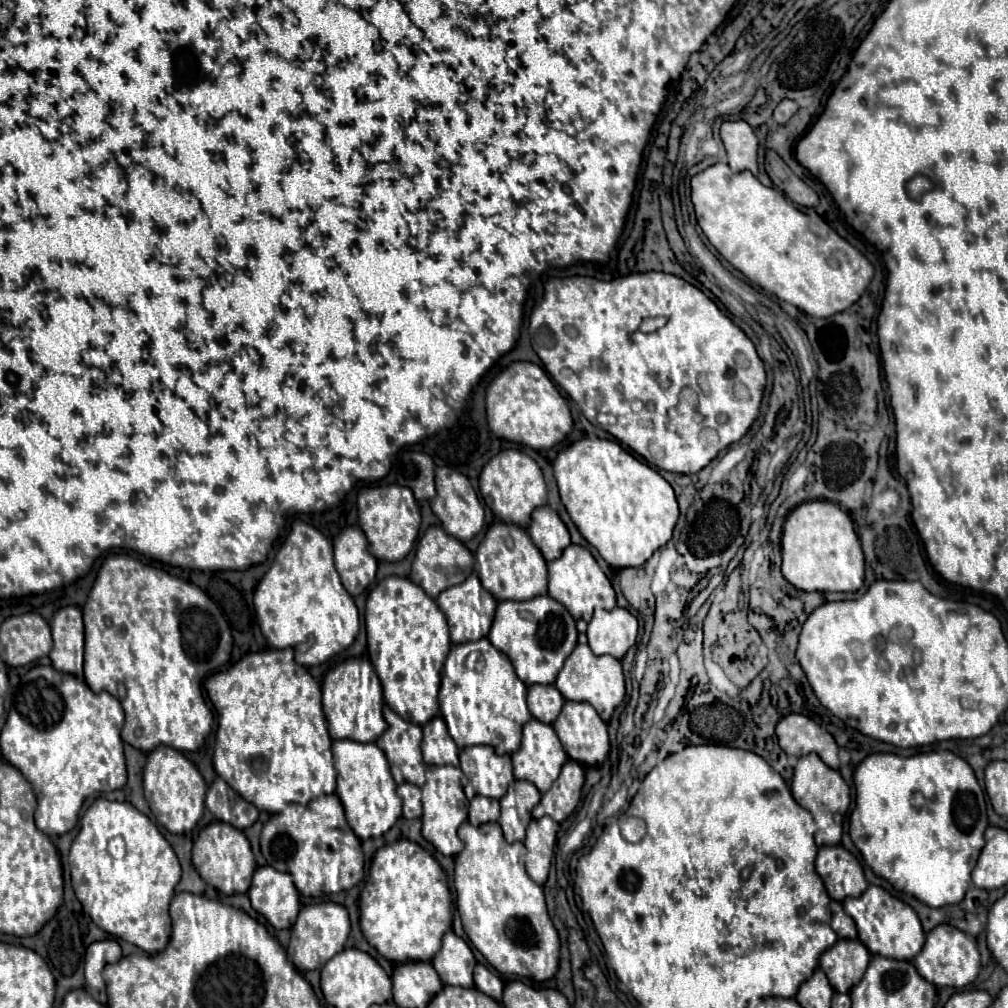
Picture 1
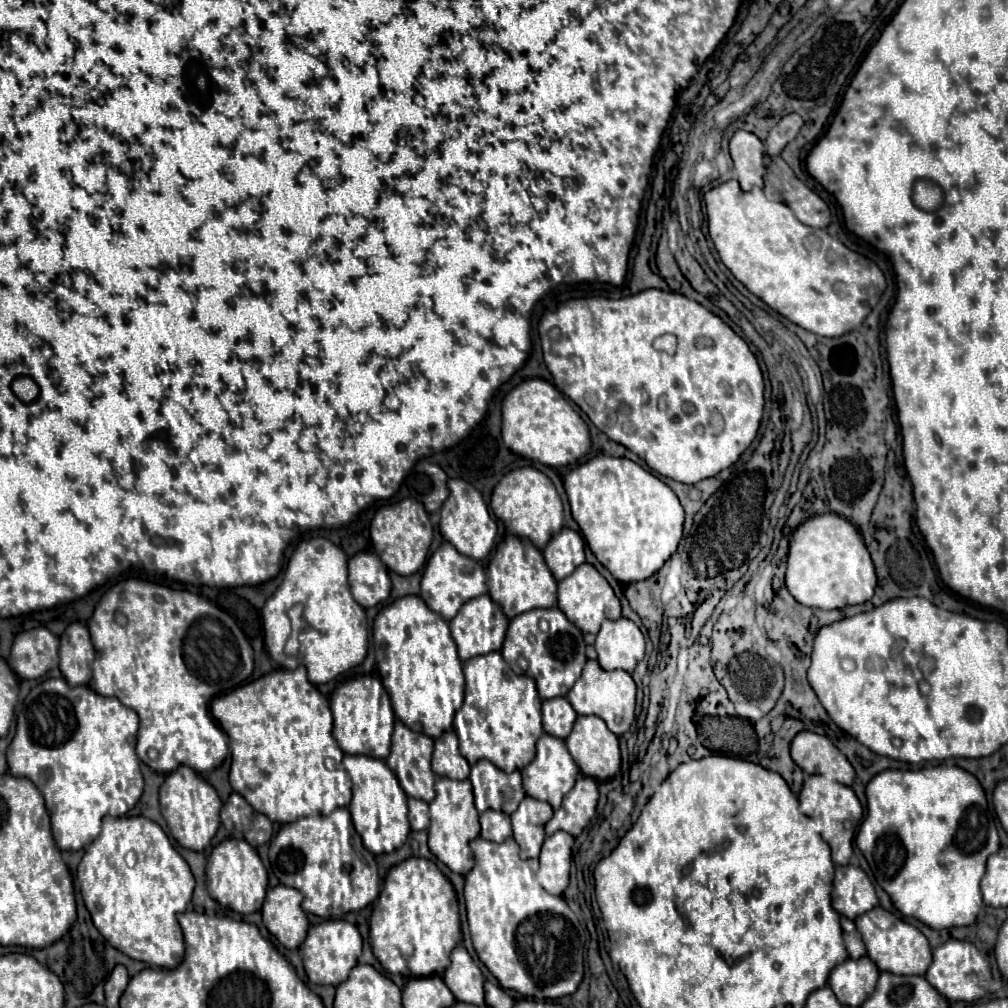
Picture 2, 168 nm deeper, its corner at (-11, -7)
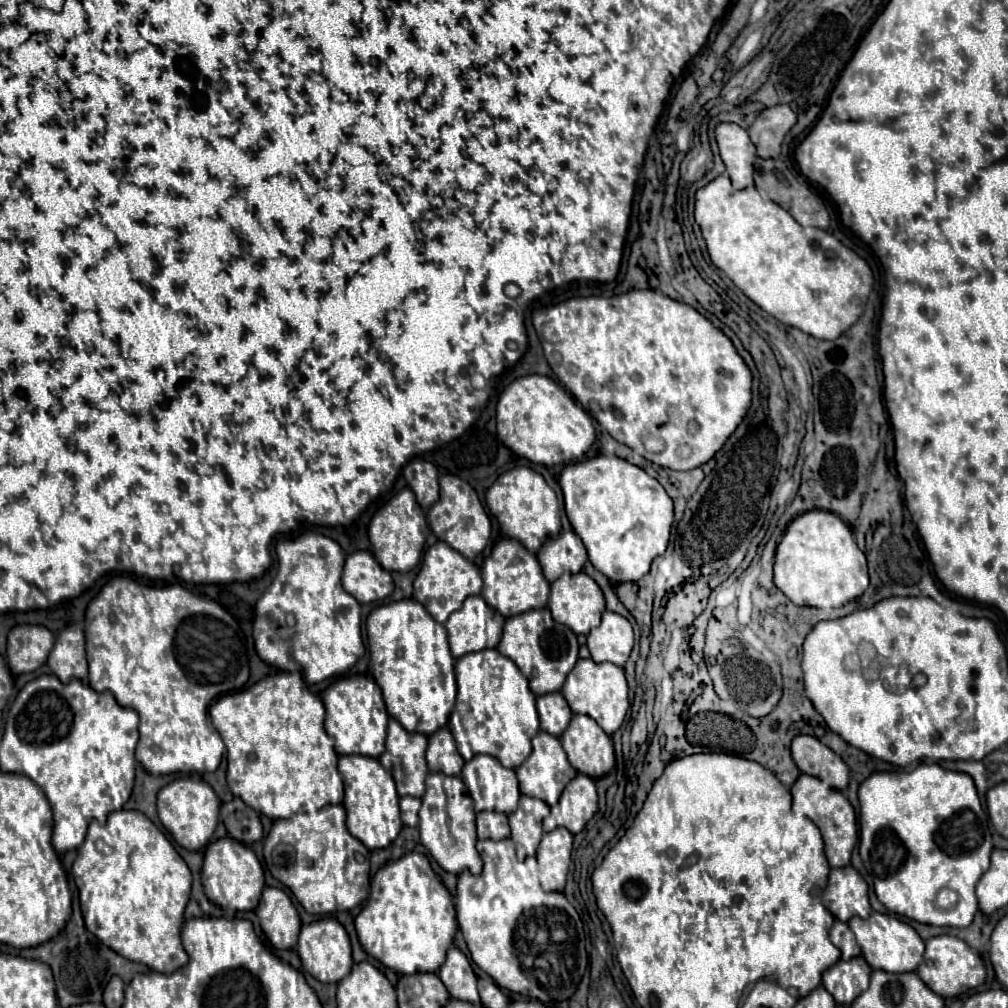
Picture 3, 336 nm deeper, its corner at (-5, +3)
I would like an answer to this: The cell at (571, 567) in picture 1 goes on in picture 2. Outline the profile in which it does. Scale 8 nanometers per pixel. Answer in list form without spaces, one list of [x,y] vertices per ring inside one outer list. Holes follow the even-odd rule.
[[[588,562],[580,564],[576,572],[566,576],[564,580],[558,582],[558,608],[576,624],[582,632],[592,632],[596,634],[600,630],[602,620],[618,620],[622,616],[622,606],[620,600],[616,598],[612,586],[606,582],[606,578]]]

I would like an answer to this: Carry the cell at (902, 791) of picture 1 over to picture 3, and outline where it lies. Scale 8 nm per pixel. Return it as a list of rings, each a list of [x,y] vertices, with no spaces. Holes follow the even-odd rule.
[[[920,764],[918,768],[910,770],[910,772],[876,772],[872,776],[868,776],[858,790],[858,800],[860,800],[860,858],[862,864],[866,868],[866,872],[872,878],[874,884],[874,892],[876,898],[894,914],[906,916],[910,920],[916,920],[920,924],[930,924],[930,926],[956,926],[956,928],[966,928],[974,914],[978,912],[978,900],[974,894],[976,882],[980,880],[980,876],[988,870],[990,866],[990,854],[992,854],[992,836],[990,836],[990,822],[988,822],[988,814],[984,812],[984,808],[980,806],[980,798],[976,792],[976,786],[972,782],[972,778],[968,774],[962,772],[952,772],[952,770],[944,770],[938,764]],[[942,888],[950,888],[958,894],[958,904],[950,910],[940,910],[936,908],[936,894]]]

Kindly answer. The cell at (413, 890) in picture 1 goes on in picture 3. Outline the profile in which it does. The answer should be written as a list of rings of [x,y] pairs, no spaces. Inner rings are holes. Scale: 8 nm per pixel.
[[[408,852],[400,860],[388,862],[376,872],[376,876],[372,878],[370,898],[354,922],[356,922],[356,932],[358,932],[358,940],[362,948],[370,956],[374,956],[378,962],[382,962],[386,968],[398,974],[416,974],[422,970],[436,972],[446,960],[446,952],[452,946],[454,934],[458,930],[450,892],[430,868],[428,858],[418,852]]]

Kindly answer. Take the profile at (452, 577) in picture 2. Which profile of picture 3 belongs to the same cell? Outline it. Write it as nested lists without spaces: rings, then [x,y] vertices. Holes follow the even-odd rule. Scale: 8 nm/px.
[[[436,542],[432,548],[426,550],[422,568],[414,578],[414,600],[422,602],[422,606],[426,606],[426,610],[436,622],[444,624],[446,618],[454,610],[458,610],[458,606],[462,606],[462,602],[468,596],[480,594],[480,590],[482,590],[480,570],[462,554],[458,554],[456,550],[450,550],[450,546],[446,546],[444,542]]]

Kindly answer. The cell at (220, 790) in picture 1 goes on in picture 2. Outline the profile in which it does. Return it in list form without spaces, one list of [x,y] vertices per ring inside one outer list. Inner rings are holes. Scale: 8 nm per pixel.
[[[238,792],[230,794],[220,812],[224,828],[234,836],[248,840],[252,846],[260,846],[272,836],[272,822],[256,812]]]

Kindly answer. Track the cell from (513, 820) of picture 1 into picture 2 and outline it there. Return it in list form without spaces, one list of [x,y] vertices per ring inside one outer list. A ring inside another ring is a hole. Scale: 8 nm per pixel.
[[[526,796],[518,810],[512,814],[514,840],[520,846],[520,858],[536,858],[544,842],[544,824],[552,818],[552,806],[548,802]]]

